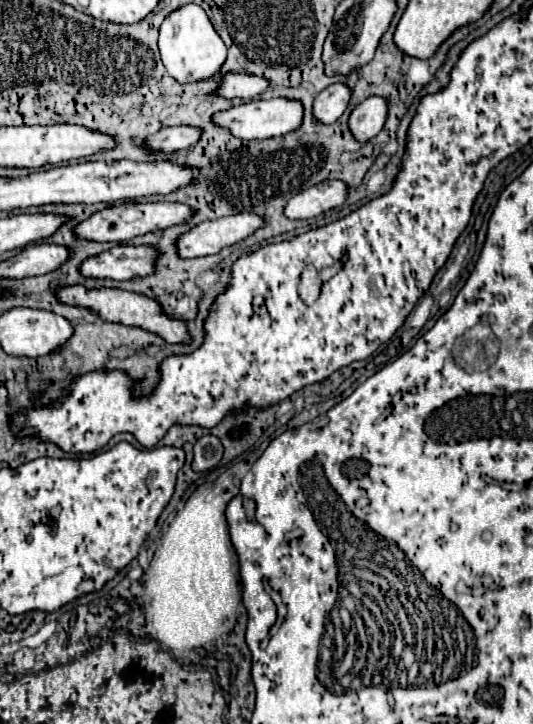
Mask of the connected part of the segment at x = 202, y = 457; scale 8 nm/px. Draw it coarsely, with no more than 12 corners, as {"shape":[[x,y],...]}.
{"shape":[[214,435],[194,447],[192,469],[208,471],[222,459],[224,447]]}

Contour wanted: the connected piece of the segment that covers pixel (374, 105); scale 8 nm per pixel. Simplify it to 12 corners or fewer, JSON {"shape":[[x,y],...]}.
{"shape":[[368,97],[350,113],[360,143],[382,131],[388,115],[382,97]]}

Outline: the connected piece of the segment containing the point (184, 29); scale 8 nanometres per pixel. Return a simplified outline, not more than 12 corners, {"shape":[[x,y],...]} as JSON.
{"shape":[[184,5],[160,25],[158,47],[178,83],[208,81],[226,45],[204,9]]}

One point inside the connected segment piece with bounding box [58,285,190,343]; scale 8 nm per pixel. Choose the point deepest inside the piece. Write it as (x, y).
(116, 305)

